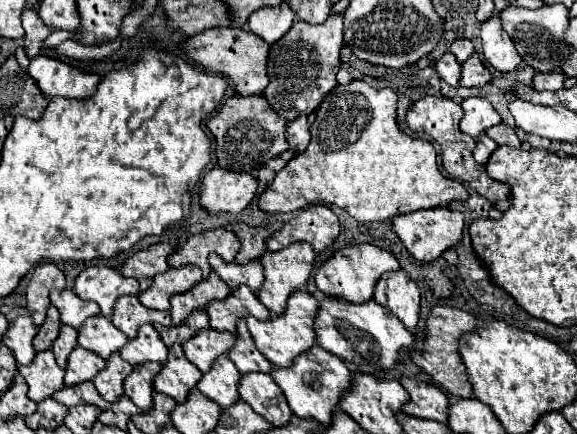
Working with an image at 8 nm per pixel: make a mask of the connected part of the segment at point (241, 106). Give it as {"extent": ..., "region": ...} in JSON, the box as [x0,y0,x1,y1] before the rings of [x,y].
{"extent":[206,95,288,173],"region":[[[234,95],[226,99],[222,111],[216,117],[208,119],[206,127],[216,139],[218,167],[226,171],[250,173],[266,165],[272,157],[282,155],[288,147],[286,145],[286,121],[270,109],[264,95],[250,95],[250,97]]]}

